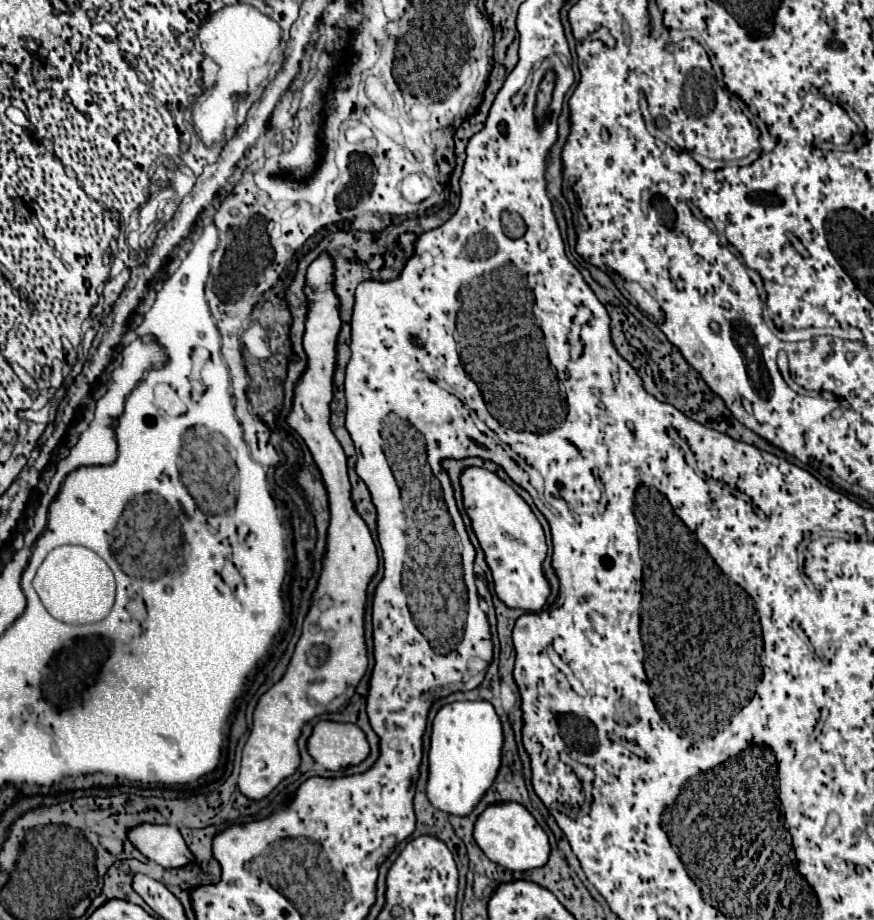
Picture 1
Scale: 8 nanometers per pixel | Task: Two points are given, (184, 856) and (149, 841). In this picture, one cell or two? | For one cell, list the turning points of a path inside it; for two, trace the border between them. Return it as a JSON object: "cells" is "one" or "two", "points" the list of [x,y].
{"cells":"one","points":[[167,851]]}

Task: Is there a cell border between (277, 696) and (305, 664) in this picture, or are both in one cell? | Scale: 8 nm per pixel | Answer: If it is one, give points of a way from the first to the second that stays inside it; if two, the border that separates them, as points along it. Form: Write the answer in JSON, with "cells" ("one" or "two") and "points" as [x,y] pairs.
{"cells":"one","points":[[288,680]]}

